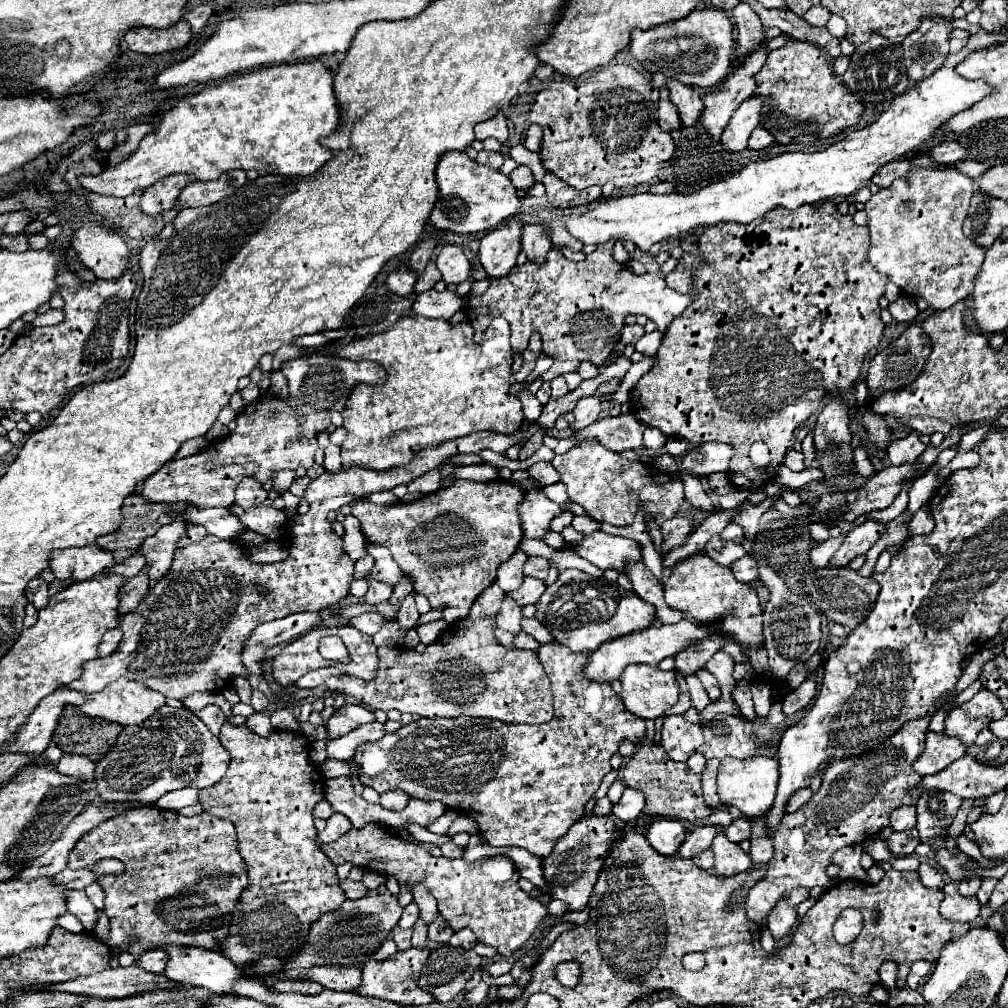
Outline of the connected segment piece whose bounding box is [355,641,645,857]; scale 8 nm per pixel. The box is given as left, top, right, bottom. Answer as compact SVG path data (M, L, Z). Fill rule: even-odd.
M557 641L541 645L537 653L553 689L555 715L549 723L507 725L497 719L473 717L417 719L399 731L357 749L355 761L359 765L361 783L371 785L377 793L395 791L399 787L417 799L441 801L449 809L473 817L489 845L523 847L537 857L547 857L555 841L583 817L587 801L611 771L609 759L617 753L619 745L623 741L641 745L641 739L645 739L645 719L629 713L611 685L593 683L583 677L581 669L587 655L573 653Z

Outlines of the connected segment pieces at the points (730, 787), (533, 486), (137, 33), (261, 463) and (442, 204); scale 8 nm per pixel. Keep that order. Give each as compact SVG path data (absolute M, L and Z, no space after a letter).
M749 757L749 759L721 759L717 773L717 795L723 805L737 807L747 817L761 817L773 805L779 779L779 763L771 757Z
M513 471L511 477L515 483L521 483L529 493L525 501L519 505L519 515L523 523L525 537L543 539L549 533L549 523L561 513L561 505L553 503L541 491L541 485L533 481L527 471Z
M181 19L169 29L131 29L125 37L125 43L129 45L131 51L137 53L163 53L163 51L173 51L181 49L189 39L191 39L191 25Z
M261 397L261 401L247 405L235 421L237 427L233 433L209 443L217 443L217 449L205 447L195 455L165 463L143 481L139 495L149 503L187 501L189 505L201 509L231 507L236 487L243 477L253 477L263 483L273 475L273 471L311 467L317 451L317 435L331 423L327 411L315 411L305 403L297 403L293 397Z
M445 153L437 165L439 199L431 211L429 221L441 231L453 233L483 233L501 221L511 221L521 211L523 197L511 185L511 179L495 169L479 165L465 153Z

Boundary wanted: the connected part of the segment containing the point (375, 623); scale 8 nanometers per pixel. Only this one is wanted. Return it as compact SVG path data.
M365 613L365 615L359 615L359 617L353 617L351 619L353 627L357 627L359 631L367 633L367 635L375 635L381 627L383 627L383 617L379 613Z

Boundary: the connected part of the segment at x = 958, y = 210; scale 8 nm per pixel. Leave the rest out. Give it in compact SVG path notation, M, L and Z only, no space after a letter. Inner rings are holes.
M929 151L915 155L909 171L895 179L891 187L871 195L865 203L869 217L869 265L889 277L901 293L923 299L929 307L943 311L973 291L973 279L983 263L985 247L977 247L963 233L963 219L969 209L973 191L973 179L961 173L953 165L937 165ZM905 199L913 203L913 209L897 209Z

